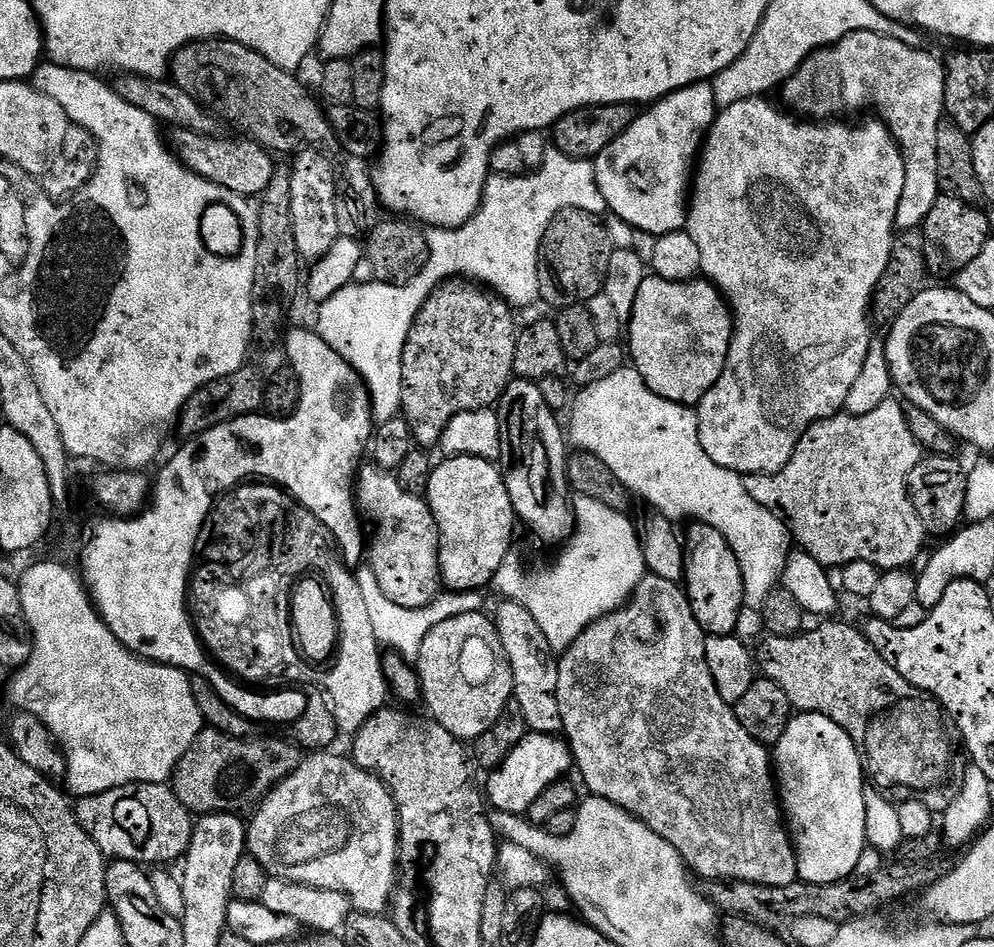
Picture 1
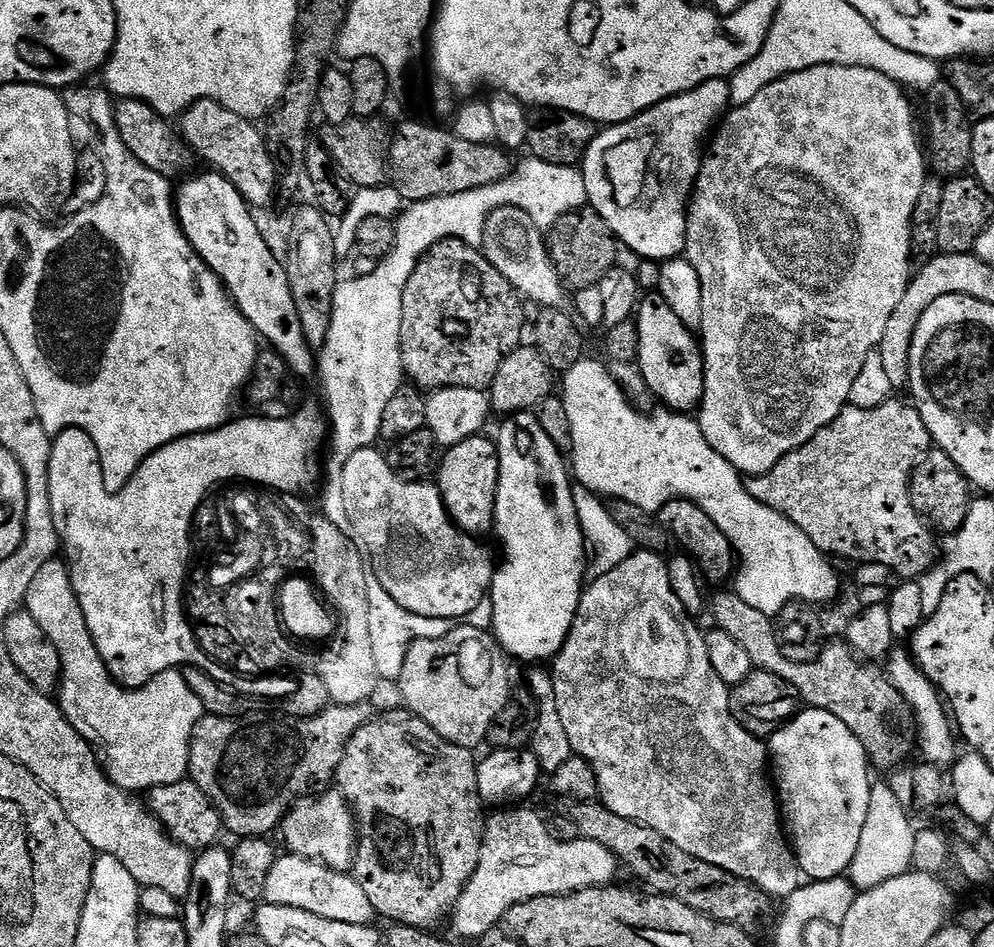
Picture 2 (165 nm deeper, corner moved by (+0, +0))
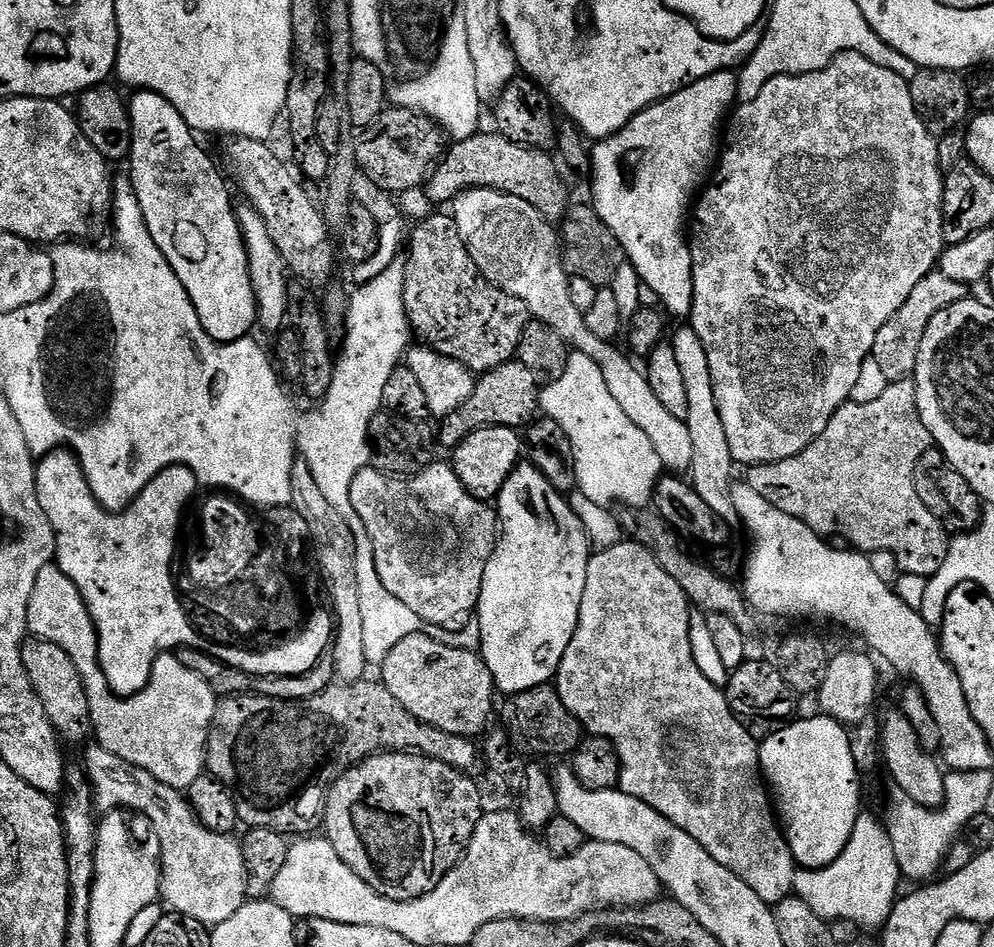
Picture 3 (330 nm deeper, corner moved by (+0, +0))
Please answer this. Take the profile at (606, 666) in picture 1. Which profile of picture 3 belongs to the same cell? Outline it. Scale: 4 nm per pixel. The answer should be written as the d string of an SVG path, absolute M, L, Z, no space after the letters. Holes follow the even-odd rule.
M621 542L599 549L588 558L586 590L582 590L578 626L574 630L574 638L570 638L570 646L566 646L566 654L562 654L562 662L554 677L554 687L558 698L562 698L562 706L570 710L570 714L580 723L581 729L587 735L606 738L614 746L620 759L619 791L630 794L630 798L638 798L638 802L646 802L646 806L658 810L662 818L674 822L678 830L686 830L686 834L690 834L690 838L694 838L694 842L698 842L698 846L702 846L702 850L706 850L706 854L710 854L714 862L722 862L722 866L738 874L738 878L742 878L742 882L746 882L746 886L750 886L750 890L754 890L754 894L758 894L762 902L775 906L793 895L792 883L798 865L792 859L792 851L778 823L769 789L760 770L760 746L757 737L751 736L745 730L740 719L730 710L727 695L721 688L714 686L714 682L708 681L694 662L694 654L690 650L689 611L690 601L682 586L678 586L678 582L674 582L674 578L670 578L670 574L662 570L662 566L647 548L635 542Z

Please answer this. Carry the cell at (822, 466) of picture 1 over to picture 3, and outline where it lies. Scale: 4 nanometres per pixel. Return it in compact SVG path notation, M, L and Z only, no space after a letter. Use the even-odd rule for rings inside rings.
M915 379L894 380L882 393L882 398L875 402L843 404L834 418L830 418L826 430L822 430L806 450L778 462L751 465L747 469L748 484L759 499L770 502L770 506L778 506L778 510L790 514L790 518L798 518L798 522L810 526L810 530L820 536L837 536L845 540L840 542L865 554L889 552L894 554L901 573L930 577L938 574L950 543L949 533L945 532L938 518L926 510L926 502L918 498L914 486L918 458L931 447L932 435L918 414Z

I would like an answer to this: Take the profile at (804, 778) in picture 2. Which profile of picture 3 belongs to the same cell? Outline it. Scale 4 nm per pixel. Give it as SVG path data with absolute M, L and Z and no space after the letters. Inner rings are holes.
M815 714L809 720L797 719L776 732L763 737L760 746L760 770L770 789L774 801L774 811L782 825L784 837L792 851L792 859L800 868L825 868L842 854L846 842L859 818L860 805L860 772L856 769L858 760L851 753L849 729L829 716Z

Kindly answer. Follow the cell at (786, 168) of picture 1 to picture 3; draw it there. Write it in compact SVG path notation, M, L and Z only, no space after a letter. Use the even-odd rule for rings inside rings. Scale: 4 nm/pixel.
M844 52L840 56L835 56L825 68L817 72L804 72L801 76L775 76L770 78L770 82L766 82L766 86L762 86L758 98L754 98L754 102L740 104L731 113L730 119L727 121L726 131L722 136L723 151L719 153L718 163L710 183L699 193L698 199L695 201L694 215L690 220L690 247L692 249L692 315L690 327L698 334L702 346L706 346L706 359L710 361L710 382L714 382L714 402L718 402L718 414L722 414L722 427L726 430L726 438L730 442L730 454L737 465L769 464L770 462L785 460L802 450L806 450L806 446L810 446L810 442L814 442L818 438L818 434L822 434L822 430L826 430L830 418L834 418L836 411L843 404L851 401L854 385L858 383L858 374L862 371L862 362L866 362L866 358L872 354L874 338L878 334L878 330L882 330L882 326L886 326L886 322L890 322L890 318L894 318L894 314L898 314L898 310L902 310L902 302L906 302L906 298L910 298L914 286L918 286L918 282L922 282L922 278L930 275L939 265L940 255L944 253L946 247L944 242L944 211L942 210L945 175L939 170L937 137L933 136L924 124L921 109L914 102L908 85L909 81L903 80L898 74L894 74L894 70L886 70L886 66L878 66L874 62L870 62L870 58L866 58L857 52Z

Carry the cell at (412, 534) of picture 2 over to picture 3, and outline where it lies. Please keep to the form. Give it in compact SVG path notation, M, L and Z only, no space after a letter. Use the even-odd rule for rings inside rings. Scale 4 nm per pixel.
M433 462L416 476L401 478L387 476L377 468L366 467L354 478L350 490L350 502L354 502L355 519L360 519L368 540L372 543L372 564L376 567L375 579L410 606L418 618L428 624L459 632L468 623L469 614L477 611L482 590L482 578L490 562L490 554L496 548L498 516L491 503L474 498L462 486L451 463Z

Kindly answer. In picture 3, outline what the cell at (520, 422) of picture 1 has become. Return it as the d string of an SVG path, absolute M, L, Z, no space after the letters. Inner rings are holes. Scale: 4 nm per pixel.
M531 462L517 464L510 478L506 478L498 497L496 548L490 554L490 562L482 578L478 605L478 651L501 693L537 688L555 677L562 654L566 654L566 646L570 646L570 638L574 638L574 630L578 626L589 555L588 535L580 516L574 514L569 497L559 492Z

